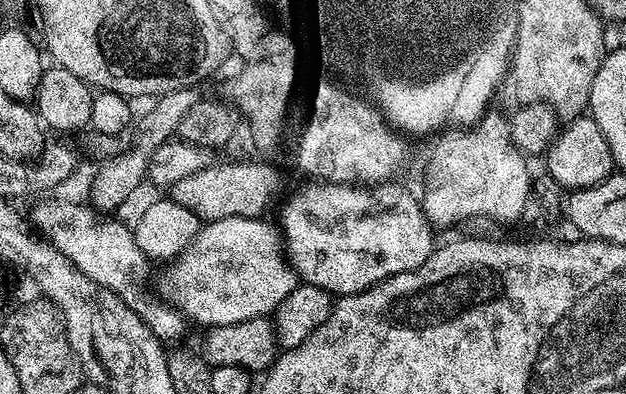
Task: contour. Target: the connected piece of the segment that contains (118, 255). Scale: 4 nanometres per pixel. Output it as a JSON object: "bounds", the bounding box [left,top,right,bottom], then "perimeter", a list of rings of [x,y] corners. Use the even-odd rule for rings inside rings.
{"bounds":[28,158,162,338],"perimeter":[[[96,158],[83,161],[79,165],[77,163],[63,181],[41,195],[43,198],[33,206],[31,214],[28,214],[29,221],[37,233],[53,244],[86,276],[123,297],[159,338],[162,328],[158,328],[158,324],[162,324],[162,320],[158,320],[158,316],[162,316],[162,312],[158,312],[158,308],[162,302],[155,298],[150,304],[138,304],[138,300],[145,295],[140,284],[150,265],[149,261],[138,248],[128,224],[126,226],[116,222],[112,220],[114,218],[100,219],[104,220],[102,222],[94,220],[95,211],[87,207],[87,204],[101,161]]]}

